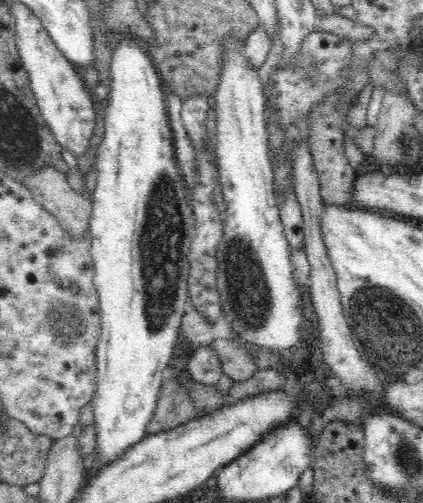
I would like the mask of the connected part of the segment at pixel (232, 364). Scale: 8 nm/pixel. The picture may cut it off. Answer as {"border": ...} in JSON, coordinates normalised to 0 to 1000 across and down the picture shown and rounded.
{"border":[[[511,674],[494,684],[513,710],[522,714],[522,738],[546,750],[551,759],[584,755],[610,738],[603,722],[605,710],[589,704],[574,686],[565,686],[553,674],[518,676]]]}

